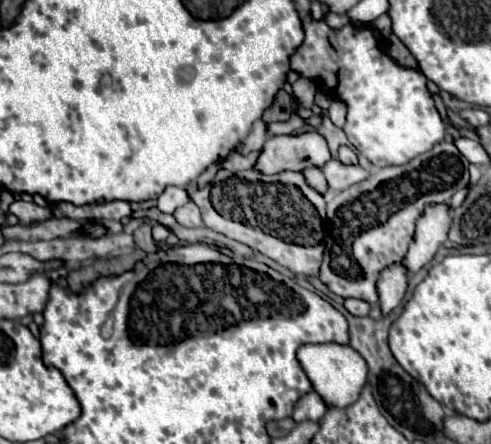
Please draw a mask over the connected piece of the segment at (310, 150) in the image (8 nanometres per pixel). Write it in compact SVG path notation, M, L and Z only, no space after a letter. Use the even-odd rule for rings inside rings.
M316 130L302 134L274 134L270 136L254 170L260 174L280 174L286 170L304 172L306 168L322 168L330 160L330 150L326 138Z

